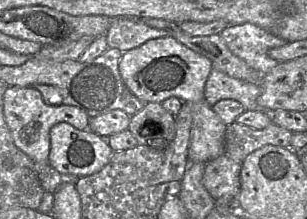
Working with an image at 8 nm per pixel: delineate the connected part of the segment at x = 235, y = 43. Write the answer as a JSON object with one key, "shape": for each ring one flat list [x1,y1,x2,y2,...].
{"shape":[[251,23,228,26,219,35,235,56,262,75,279,64,270,58,269,50,291,43]]}

